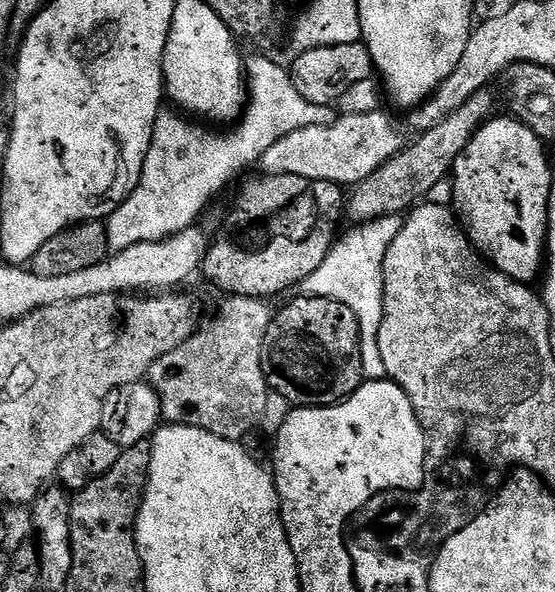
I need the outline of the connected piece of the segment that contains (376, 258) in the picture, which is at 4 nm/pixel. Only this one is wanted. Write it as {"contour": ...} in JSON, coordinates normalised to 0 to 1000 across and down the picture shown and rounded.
{"contour":[[[714,365],[708,368],[681,368],[670,375],[641,380],[598,416],[589,427],[589,438],[542,480],[548,498],[571,503],[598,503],[622,520],[636,520],[636,534],[643,534],[643,547],[650,561],[650,608],[654,610],[654,637],[661,642],[690,642],[697,639],[694,615],[686,608],[683,586],[683,563],[690,546],[690,502],[694,480],[690,478],[690,448],[694,432],[715,405],[715,392],[723,392],[728,370]]]}

